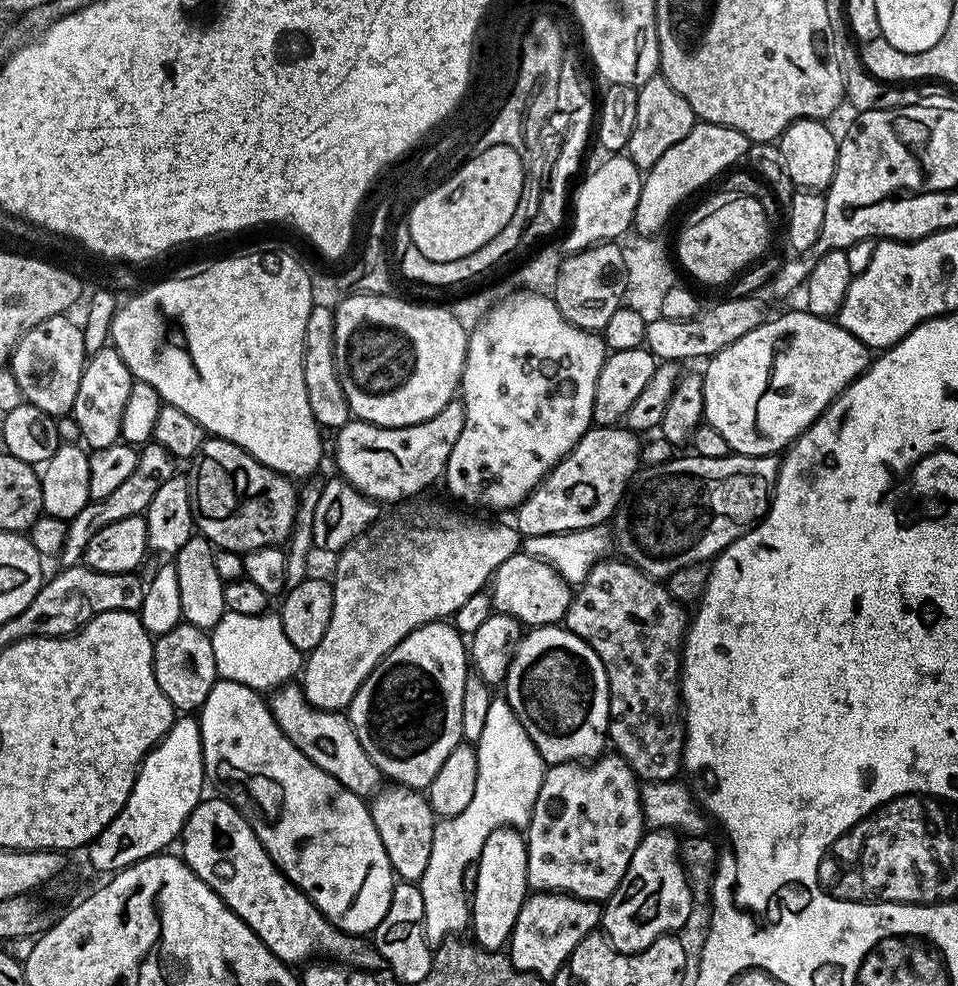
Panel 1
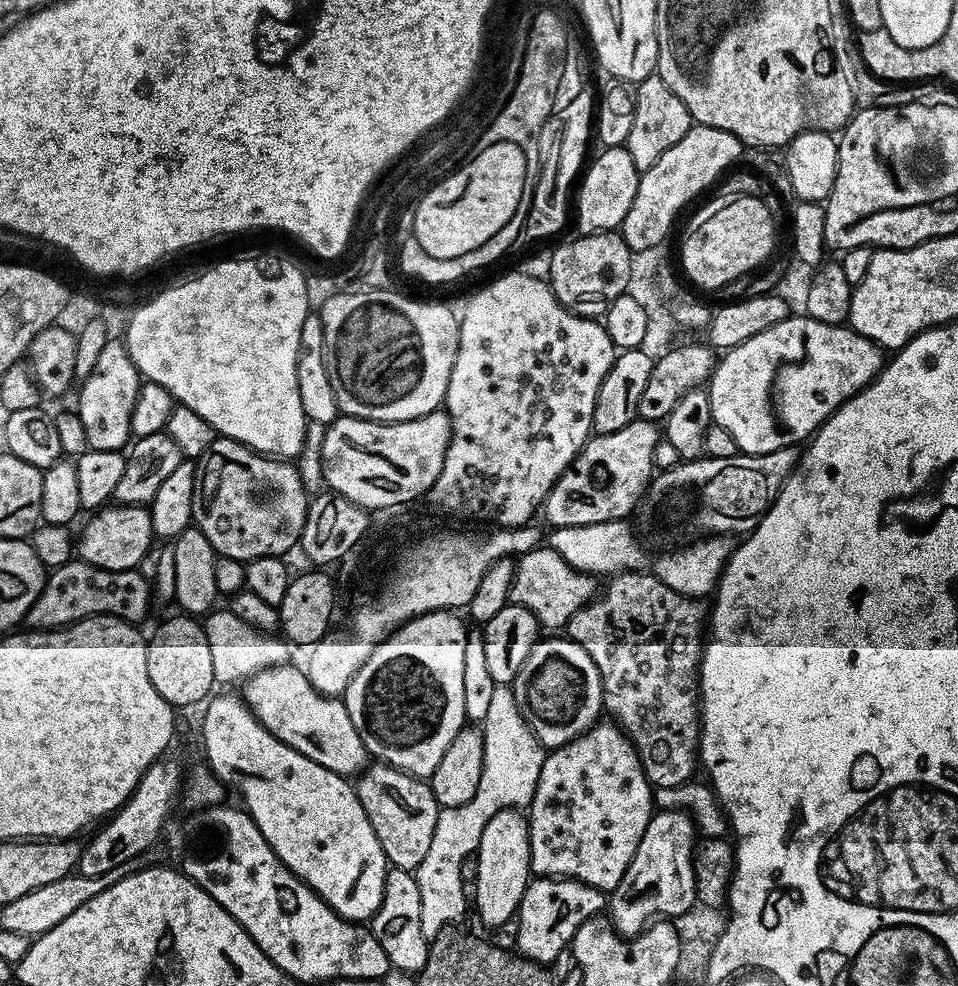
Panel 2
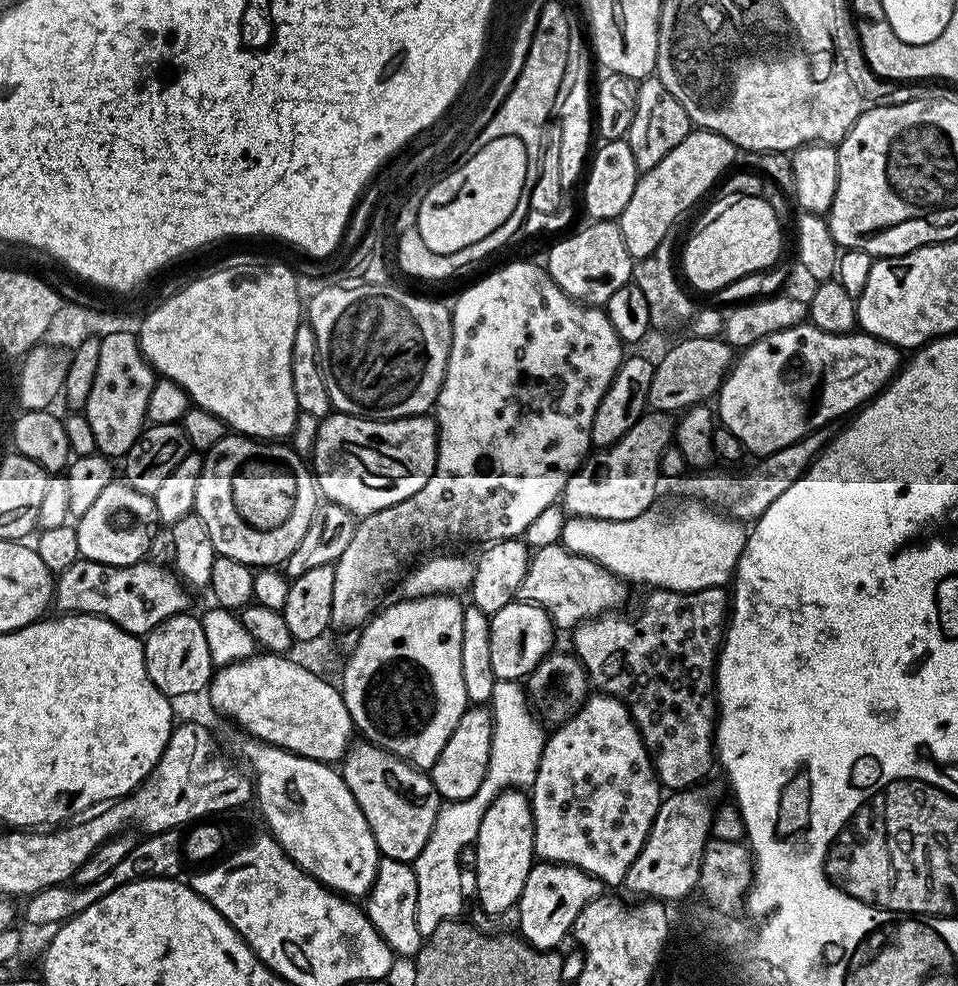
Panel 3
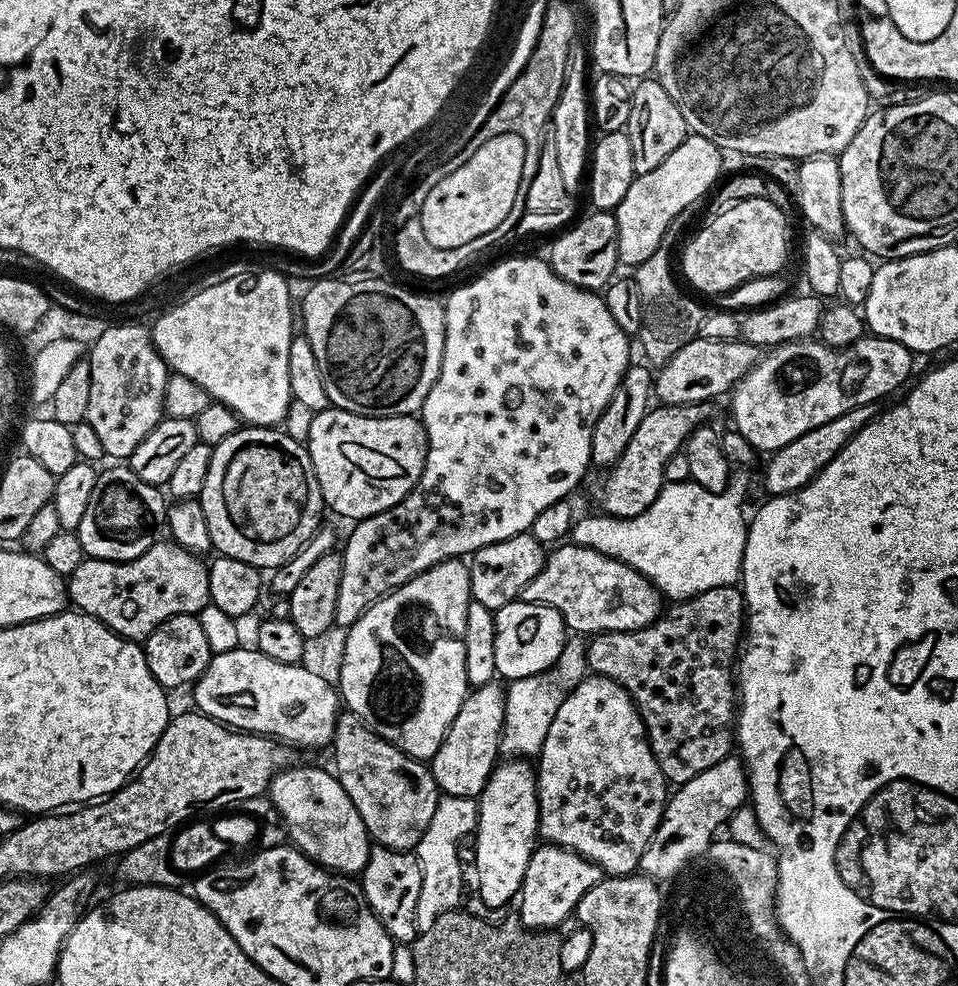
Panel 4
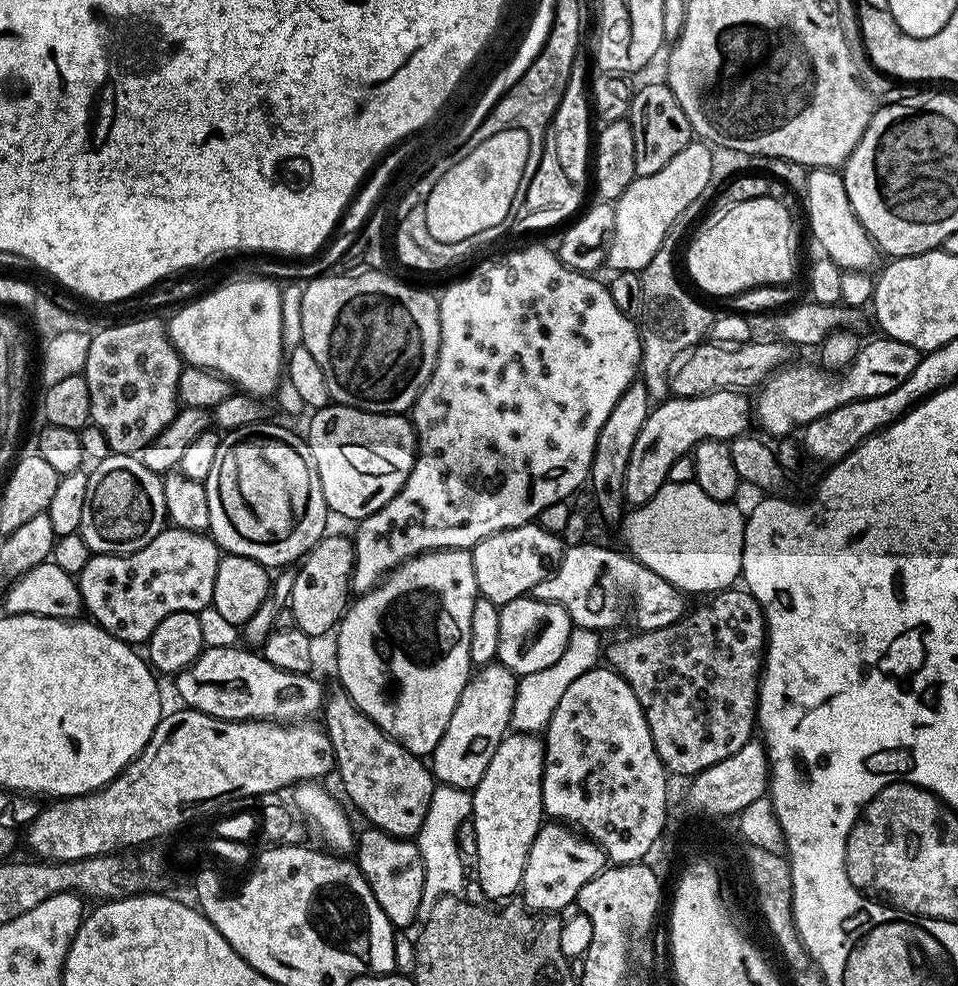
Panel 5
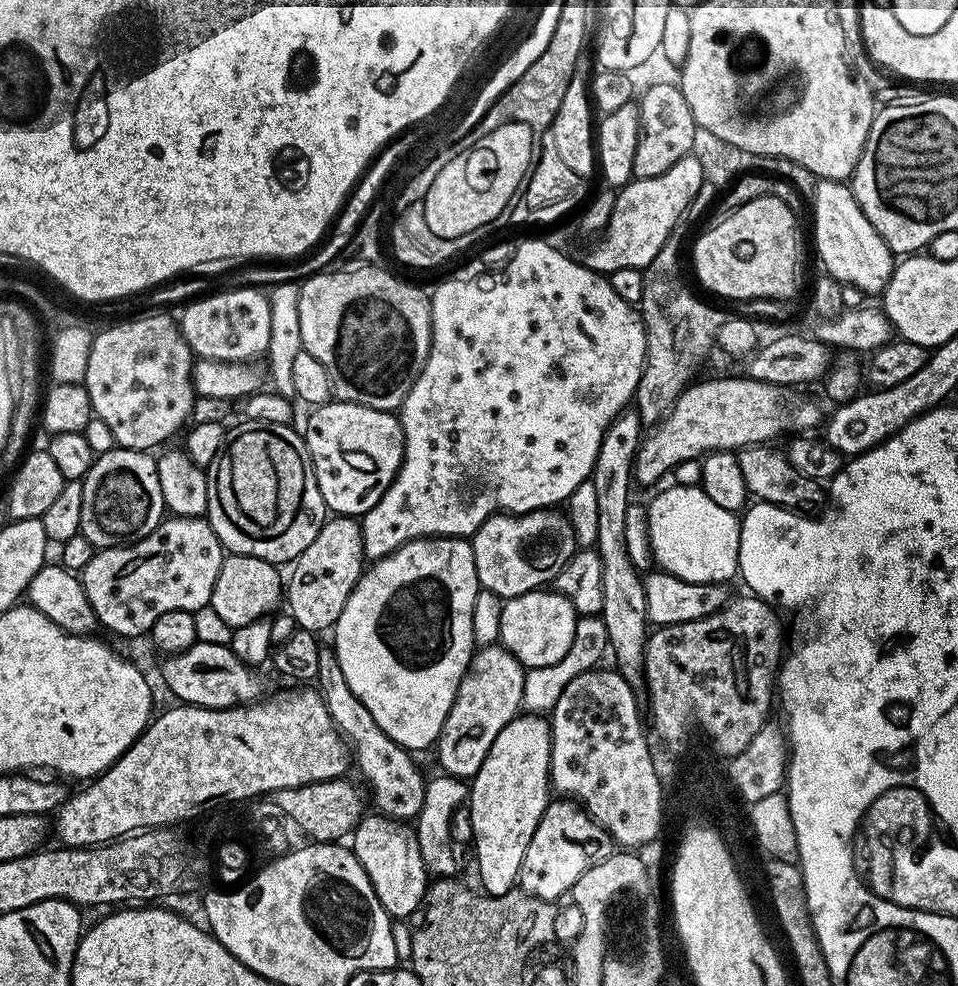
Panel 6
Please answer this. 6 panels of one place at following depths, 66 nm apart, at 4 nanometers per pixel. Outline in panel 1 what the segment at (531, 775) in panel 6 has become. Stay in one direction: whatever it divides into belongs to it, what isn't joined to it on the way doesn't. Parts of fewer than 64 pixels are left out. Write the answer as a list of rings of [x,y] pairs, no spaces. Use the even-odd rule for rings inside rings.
[[[496,828],[490,838],[486,838],[486,846],[482,846],[482,854],[478,864],[479,888],[470,895],[470,932],[473,932],[475,943],[481,948],[500,950],[511,941],[512,927],[518,918],[518,910],[522,910],[524,901],[529,895],[528,886],[528,841],[515,828]]]

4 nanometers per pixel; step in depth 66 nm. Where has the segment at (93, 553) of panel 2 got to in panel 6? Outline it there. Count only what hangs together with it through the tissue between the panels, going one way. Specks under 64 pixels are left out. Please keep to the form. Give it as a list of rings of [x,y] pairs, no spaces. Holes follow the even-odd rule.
[[[112,447],[93,459],[90,470],[82,481],[82,522],[80,535],[92,543],[93,549],[123,548],[135,540],[146,538],[165,519],[166,509],[162,498],[162,485],[158,483],[157,457],[129,448]]]

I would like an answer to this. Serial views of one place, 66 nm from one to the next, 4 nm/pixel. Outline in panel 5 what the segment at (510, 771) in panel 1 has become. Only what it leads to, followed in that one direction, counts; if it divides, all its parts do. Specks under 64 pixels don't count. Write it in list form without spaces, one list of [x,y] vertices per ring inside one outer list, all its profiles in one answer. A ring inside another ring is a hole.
[[[573,627],[566,642],[566,650],[562,650],[562,658],[558,658],[554,666],[546,666],[546,670],[534,670],[534,674],[526,674],[517,679],[511,723],[515,731],[540,734],[547,729],[550,718],[558,707],[558,701],[562,694],[566,694],[570,682],[574,682],[574,678],[578,678],[583,672],[589,672],[601,663],[600,638],[601,633],[597,630]],[[438,790],[430,798],[430,810],[426,810],[426,822],[418,837],[422,862],[424,863],[424,889],[420,899],[420,911],[427,914],[443,896],[455,896],[464,884],[464,865],[466,860],[461,856],[455,844],[455,832],[472,815],[472,801],[464,790]]]

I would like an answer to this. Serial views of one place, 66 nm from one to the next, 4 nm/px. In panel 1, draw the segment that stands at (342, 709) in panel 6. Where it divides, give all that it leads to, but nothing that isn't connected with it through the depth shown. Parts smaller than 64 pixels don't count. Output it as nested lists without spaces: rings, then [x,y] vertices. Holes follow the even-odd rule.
[[[398,783],[388,787],[392,788],[385,787],[370,800],[374,830],[378,830],[382,846],[386,846],[386,858],[390,858],[393,873],[401,881],[418,882],[422,874],[426,874],[426,866],[430,863],[430,846],[434,846],[434,830],[438,818],[432,813],[430,802],[423,791],[405,788]]]

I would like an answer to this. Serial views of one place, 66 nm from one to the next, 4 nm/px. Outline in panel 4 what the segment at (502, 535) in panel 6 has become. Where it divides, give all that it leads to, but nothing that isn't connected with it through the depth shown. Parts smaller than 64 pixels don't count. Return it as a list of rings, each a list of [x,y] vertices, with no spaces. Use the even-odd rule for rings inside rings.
[[[528,532],[480,548],[470,560],[472,599],[493,610],[506,606],[517,599],[523,588],[544,568],[545,559],[545,545]]]

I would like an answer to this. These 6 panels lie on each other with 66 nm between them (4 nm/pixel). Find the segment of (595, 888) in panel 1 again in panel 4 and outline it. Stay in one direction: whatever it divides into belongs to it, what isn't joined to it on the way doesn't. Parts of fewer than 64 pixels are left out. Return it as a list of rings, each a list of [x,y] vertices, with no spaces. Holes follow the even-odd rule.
[[[589,674],[574,686],[574,690],[558,706],[558,714],[554,714],[554,722],[550,722],[550,730],[546,730],[546,742],[542,742],[538,753],[538,761],[534,771],[536,773],[536,793],[540,803],[540,831],[539,835],[549,844],[557,844],[559,848],[568,848],[588,860],[593,860],[608,876],[630,876],[640,867],[640,859],[654,834],[654,830],[660,825],[660,819],[664,813],[664,805],[667,804],[670,795],[669,785],[666,783],[662,770],[652,753],[652,747],[648,741],[648,732],[644,728],[642,718],[636,709],[636,703],[632,696],[618,682],[614,682],[605,676]]]

